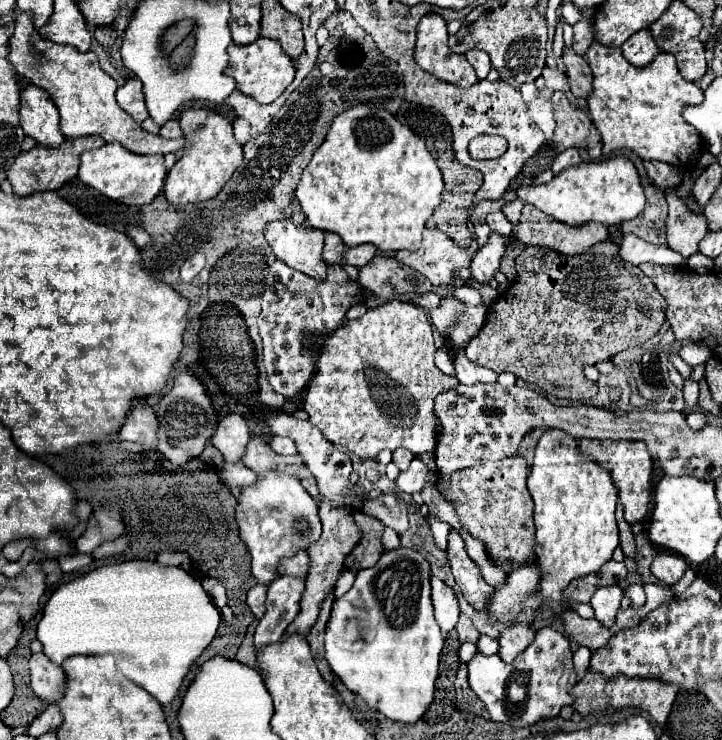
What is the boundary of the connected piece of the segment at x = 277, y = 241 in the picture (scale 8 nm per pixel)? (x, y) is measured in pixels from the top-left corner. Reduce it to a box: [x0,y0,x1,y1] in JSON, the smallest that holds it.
[265,220,327,278]

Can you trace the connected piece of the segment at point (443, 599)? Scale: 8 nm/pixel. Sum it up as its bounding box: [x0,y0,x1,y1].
[431,576,459,636]

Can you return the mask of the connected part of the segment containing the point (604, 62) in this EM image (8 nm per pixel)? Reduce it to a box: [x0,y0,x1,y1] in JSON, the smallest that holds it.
[583,40,703,168]

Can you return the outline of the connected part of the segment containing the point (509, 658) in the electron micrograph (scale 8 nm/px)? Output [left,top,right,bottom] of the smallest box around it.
[499,624,535,662]

